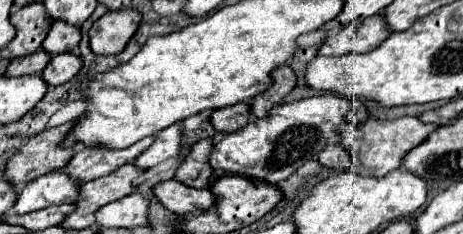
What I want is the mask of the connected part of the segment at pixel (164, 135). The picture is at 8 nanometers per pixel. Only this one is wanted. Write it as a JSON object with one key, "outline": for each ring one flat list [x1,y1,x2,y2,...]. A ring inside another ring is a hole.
{"outline":[[175,123,175,127,167,127,159,131,155,143,135,159,135,165,143,169,151,169,169,157,177,157,181,155,181,143,183,143,183,129,181,125]]}

